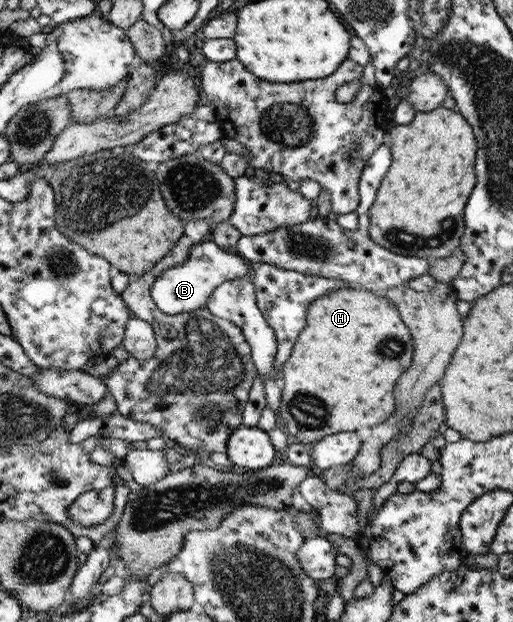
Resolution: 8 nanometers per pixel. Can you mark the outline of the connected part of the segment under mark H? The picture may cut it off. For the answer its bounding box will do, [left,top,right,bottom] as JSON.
[279,287,414,446]

